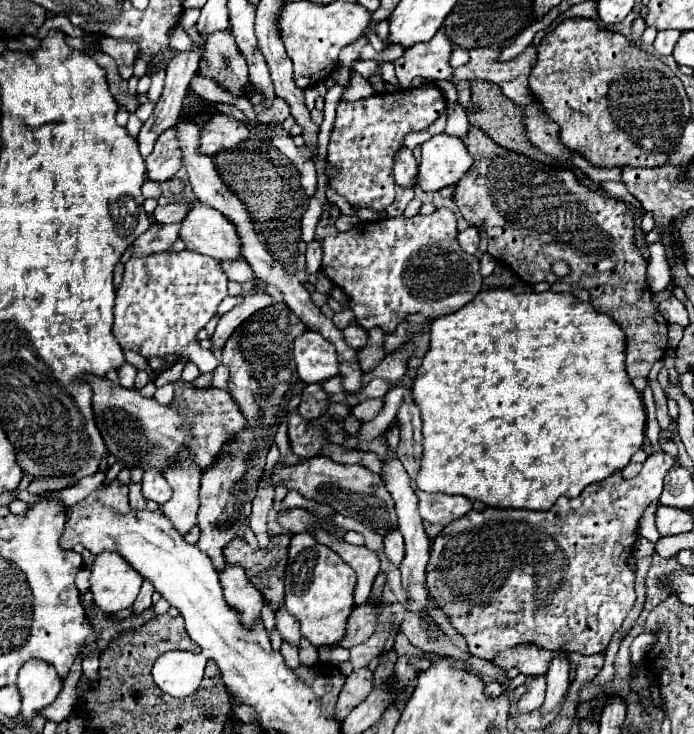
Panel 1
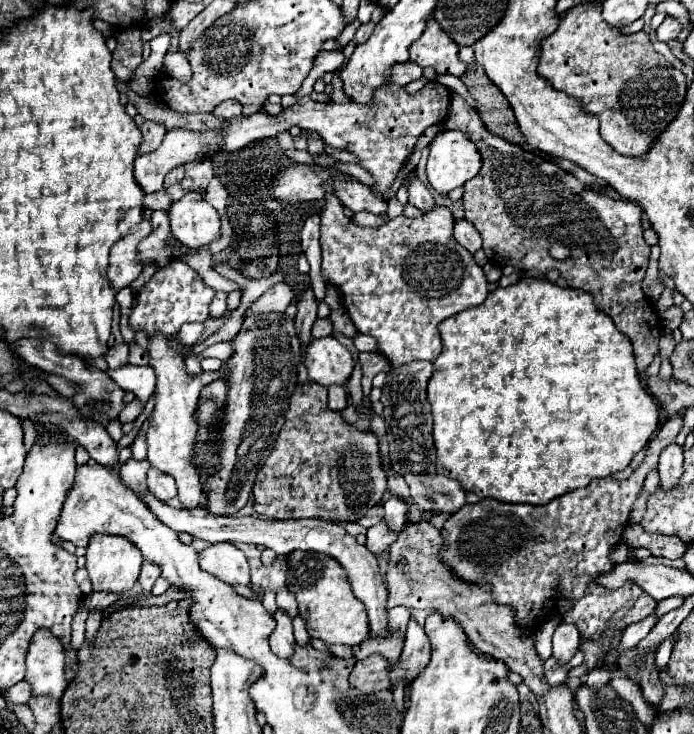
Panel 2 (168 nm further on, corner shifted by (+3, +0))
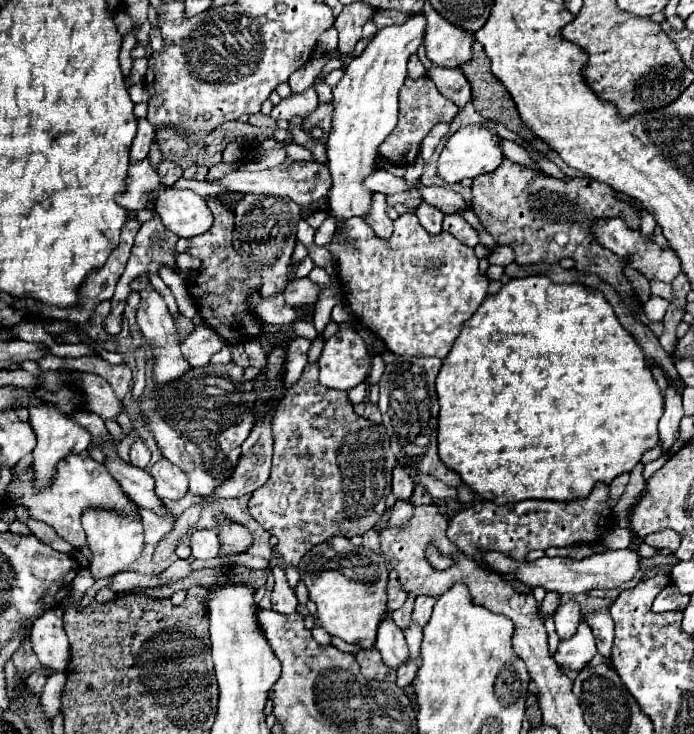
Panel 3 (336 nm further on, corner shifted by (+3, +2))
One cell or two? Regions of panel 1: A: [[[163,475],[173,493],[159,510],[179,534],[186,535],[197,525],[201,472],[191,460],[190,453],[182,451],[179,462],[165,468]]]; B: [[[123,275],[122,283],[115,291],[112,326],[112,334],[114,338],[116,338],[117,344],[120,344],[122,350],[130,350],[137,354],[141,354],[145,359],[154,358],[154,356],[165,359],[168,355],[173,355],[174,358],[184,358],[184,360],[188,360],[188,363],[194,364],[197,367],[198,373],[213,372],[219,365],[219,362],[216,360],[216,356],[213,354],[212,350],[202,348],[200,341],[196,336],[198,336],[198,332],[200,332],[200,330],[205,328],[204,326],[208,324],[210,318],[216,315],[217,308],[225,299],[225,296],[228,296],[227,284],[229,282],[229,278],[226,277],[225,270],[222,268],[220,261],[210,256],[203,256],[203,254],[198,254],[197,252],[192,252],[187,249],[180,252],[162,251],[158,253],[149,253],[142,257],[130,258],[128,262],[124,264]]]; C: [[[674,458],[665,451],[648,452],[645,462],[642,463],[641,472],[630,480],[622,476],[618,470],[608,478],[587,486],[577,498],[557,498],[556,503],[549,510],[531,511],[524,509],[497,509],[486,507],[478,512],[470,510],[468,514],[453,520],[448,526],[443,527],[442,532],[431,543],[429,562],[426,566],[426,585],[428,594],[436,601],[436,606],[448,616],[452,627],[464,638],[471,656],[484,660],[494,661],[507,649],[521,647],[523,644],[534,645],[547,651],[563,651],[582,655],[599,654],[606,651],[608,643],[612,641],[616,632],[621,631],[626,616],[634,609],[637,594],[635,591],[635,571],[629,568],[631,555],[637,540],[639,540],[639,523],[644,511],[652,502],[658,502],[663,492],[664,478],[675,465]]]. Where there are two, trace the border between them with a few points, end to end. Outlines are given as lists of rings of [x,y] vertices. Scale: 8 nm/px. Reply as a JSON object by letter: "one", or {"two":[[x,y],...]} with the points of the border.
{"A":"one","B":"one","C":"one"}

